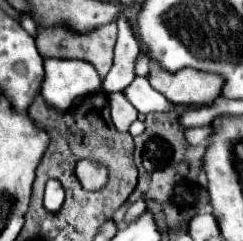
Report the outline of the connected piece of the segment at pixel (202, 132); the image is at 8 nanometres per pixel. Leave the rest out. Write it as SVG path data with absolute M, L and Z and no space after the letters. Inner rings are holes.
M205 125L205 127L193 127L193 129L187 129L187 143L191 147L197 147L197 145L205 145L205 141L211 137L213 133L213 125Z

